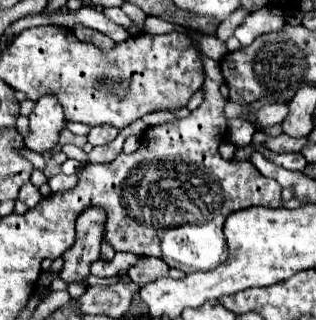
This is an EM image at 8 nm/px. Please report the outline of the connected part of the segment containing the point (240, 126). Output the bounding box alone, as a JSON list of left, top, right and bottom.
[228,121,254,147]

